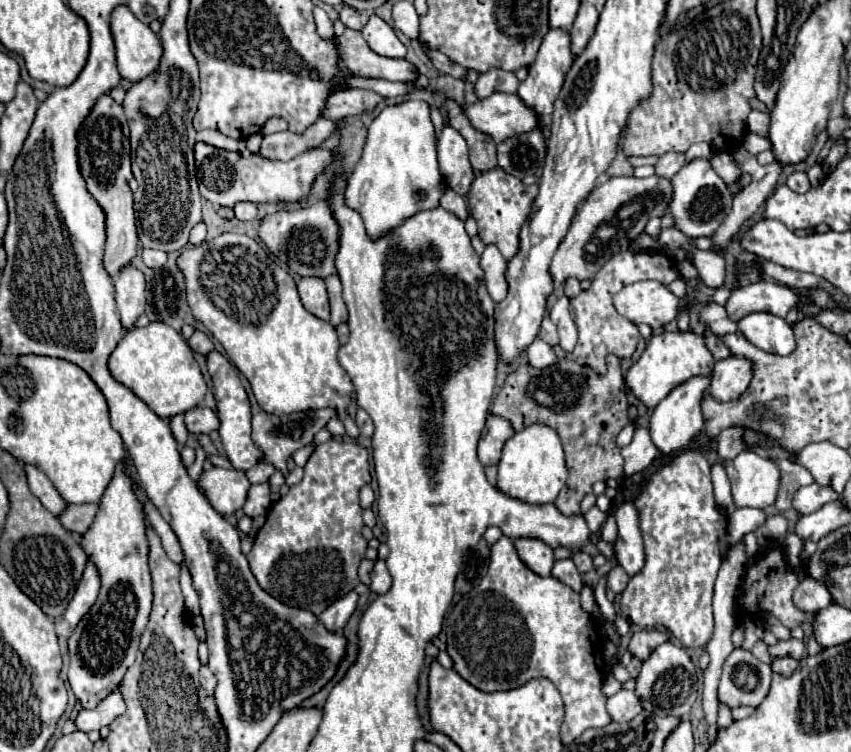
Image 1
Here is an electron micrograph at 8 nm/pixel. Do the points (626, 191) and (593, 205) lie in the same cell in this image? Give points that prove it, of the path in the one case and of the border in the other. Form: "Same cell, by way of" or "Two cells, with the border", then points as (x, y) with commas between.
Same cell, by way of (611, 204)

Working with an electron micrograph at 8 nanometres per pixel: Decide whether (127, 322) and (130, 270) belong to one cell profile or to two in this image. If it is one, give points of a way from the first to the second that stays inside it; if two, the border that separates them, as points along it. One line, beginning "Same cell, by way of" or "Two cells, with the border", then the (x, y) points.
Same cell, by way of (136, 289)

